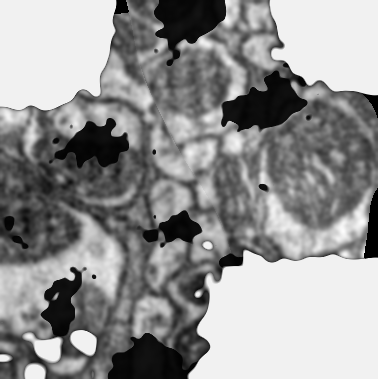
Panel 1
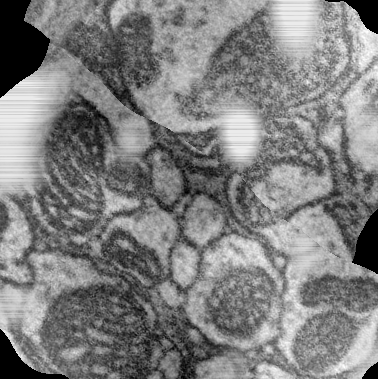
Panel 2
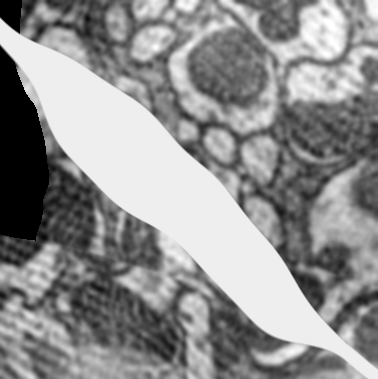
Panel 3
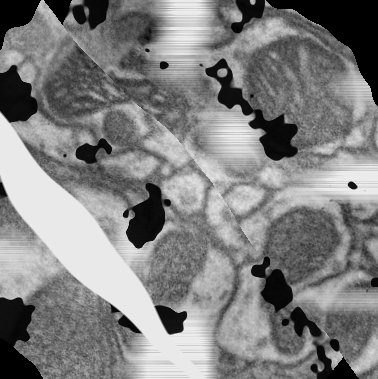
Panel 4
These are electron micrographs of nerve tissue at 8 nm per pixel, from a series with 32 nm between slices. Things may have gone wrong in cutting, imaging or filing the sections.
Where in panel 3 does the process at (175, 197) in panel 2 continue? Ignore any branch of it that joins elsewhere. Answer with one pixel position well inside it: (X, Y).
(262, 218)

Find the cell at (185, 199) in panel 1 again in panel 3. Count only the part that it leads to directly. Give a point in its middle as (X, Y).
(260, 157)

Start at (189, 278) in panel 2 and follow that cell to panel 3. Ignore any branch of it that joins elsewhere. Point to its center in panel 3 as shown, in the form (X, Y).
(222, 146)

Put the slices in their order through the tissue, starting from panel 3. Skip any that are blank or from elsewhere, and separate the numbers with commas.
3, 1, 4, 2

